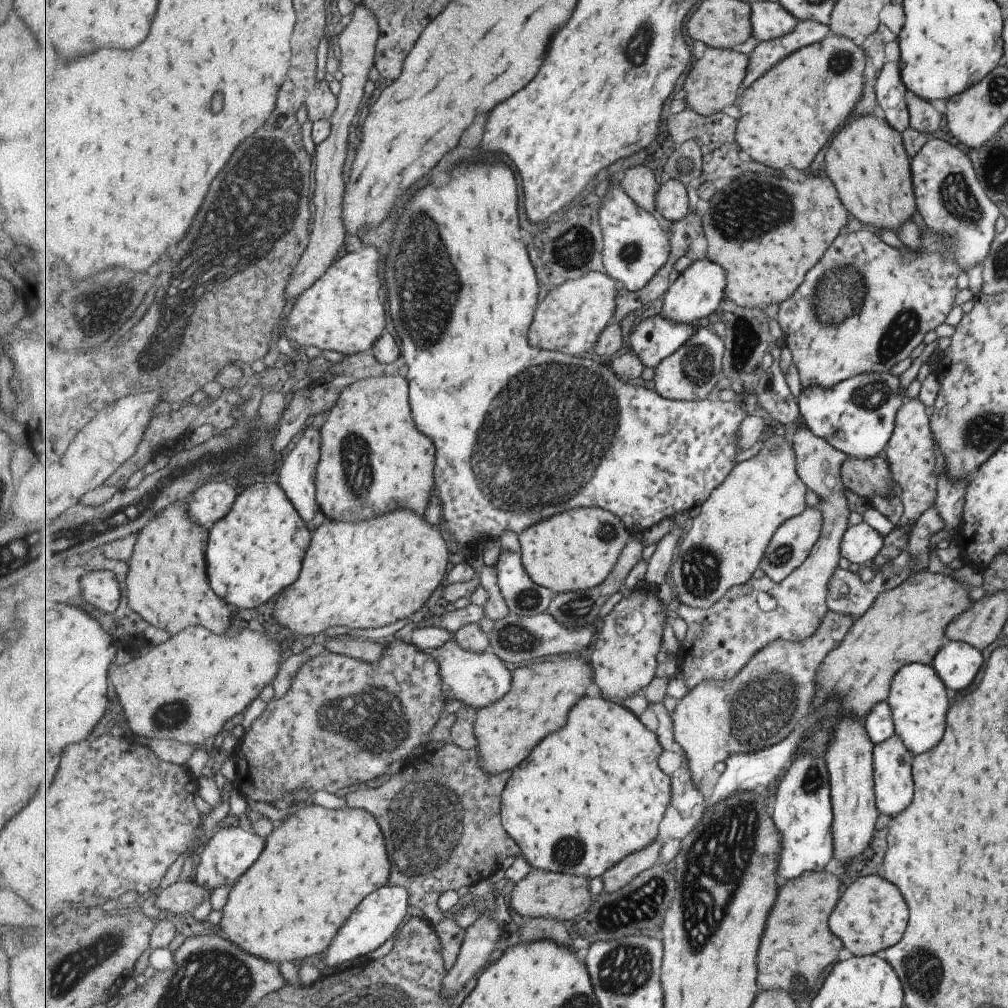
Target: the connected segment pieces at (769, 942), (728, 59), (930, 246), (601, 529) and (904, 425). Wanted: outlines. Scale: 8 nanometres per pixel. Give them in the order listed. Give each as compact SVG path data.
M824 870L803 872L781 888L759 948L759 984L763 990L787 990L795 1002L811 994L819 974L835 962L841 950L841 941L827 928L837 896L839 880Z
M707 48L701 59L695 61L691 78L687 76L685 86L685 103L701 116L720 113L723 108L737 104L743 91L743 80L749 70L749 55L741 54L735 49Z
M929 228L917 232L917 236L923 246L919 252L913 252L907 246L901 249L891 247L867 230L843 234L831 244L831 248L827 248L827 256L807 272L803 288L799 287L789 300L779 305L776 320L782 329L784 346L793 352L801 388L831 388L851 376L887 372L891 366L907 358L927 332L944 322L954 306L958 292L955 282L961 273L951 252L951 238L935 236Z
M601 507L575 508L545 518L518 534L525 570L533 582L558 593L587 591L603 584L633 538L614 512Z
M907 398L899 406L895 414L893 432L885 446L885 454L889 460L891 480L897 487L899 500L903 506L901 518L895 527L911 526L909 536L919 516L935 504L936 477L934 476L935 458L933 457L933 440L930 431L930 415L918 398Z

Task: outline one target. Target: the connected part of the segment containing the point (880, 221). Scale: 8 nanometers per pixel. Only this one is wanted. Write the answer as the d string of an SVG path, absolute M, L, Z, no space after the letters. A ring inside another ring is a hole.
M863 114L855 116L855 120L835 136L835 144L825 150L823 170L835 188L839 188L839 196L843 196L843 204L847 204L847 212L851 212L855 220L875 230L883 228L897 234L916 212L909 162L900 133L885 120Z

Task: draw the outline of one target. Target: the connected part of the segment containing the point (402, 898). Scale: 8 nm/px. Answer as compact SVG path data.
M387 885L373 891L350 916L345 926L337 932L331 946L325 950L325 964L338 967L343 962L357 960L359 956L365 957L365 954L377 950L395 936L401 922L411 911L413 910L410 906L410 892L407 892L405 887Z

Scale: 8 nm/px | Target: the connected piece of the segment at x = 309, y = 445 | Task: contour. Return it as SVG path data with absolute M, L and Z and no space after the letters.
M307 426L303 430L299 441L294 442L279 464L280 471L277 473L278 483L285 490L291 502L298 509L299 514L307 524L311 524L317 516L317 510L321 512L317 500L318 492L316 479L318 476L318 466L322 459L321 427Z

